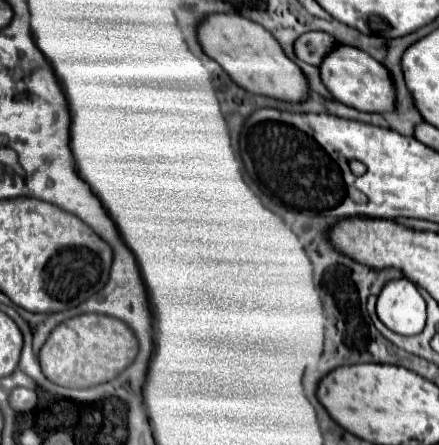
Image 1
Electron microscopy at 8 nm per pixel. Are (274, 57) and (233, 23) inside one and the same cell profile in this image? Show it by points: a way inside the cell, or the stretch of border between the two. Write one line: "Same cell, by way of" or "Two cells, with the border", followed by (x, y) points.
Same cell, by way of (247, 26)

